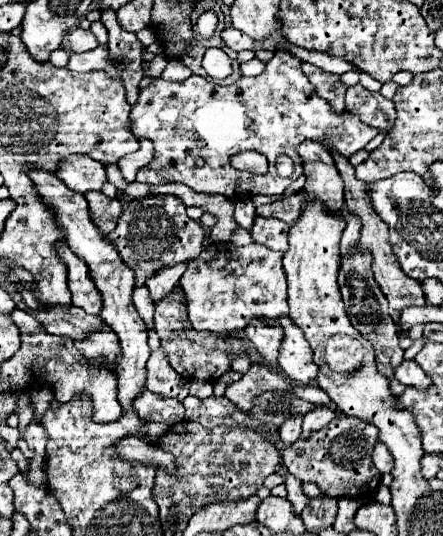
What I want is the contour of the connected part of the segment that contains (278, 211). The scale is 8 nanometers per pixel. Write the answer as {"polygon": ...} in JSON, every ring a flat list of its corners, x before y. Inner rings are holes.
{"polygon":[[295,193,295,195,291,195,291,197,277,199,277,201,275,201,275,207,269,207,269,205,257,207,257,215,281,219,281,221,285,221,285,223,293,223,293,221,299,217,299,211,301,211,301,201,299,201,299,197,301,197,301,193]]}

